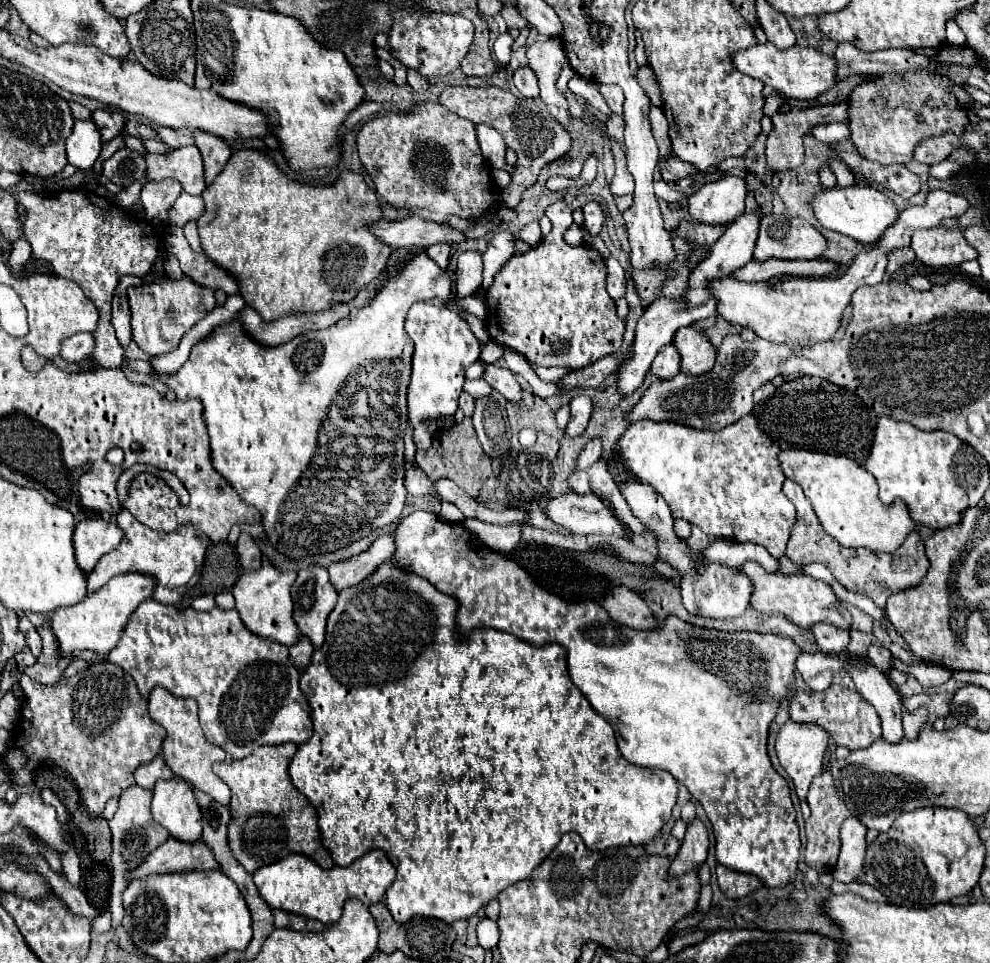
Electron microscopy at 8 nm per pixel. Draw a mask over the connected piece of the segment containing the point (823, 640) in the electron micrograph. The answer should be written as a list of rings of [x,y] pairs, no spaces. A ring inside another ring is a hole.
[[[815,624],[813,628],[817,648],[825,654],[839,654],[849,642],[849,630],[835,628],[831,624]]]

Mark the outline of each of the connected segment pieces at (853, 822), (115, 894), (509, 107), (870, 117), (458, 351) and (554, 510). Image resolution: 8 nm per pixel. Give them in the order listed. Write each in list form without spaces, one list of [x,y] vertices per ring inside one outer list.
[[[849,816],[841,824],[841,854],[833,870],[835,880],[853,882],[859,876],[867,850],[865,834],[867,834],[867,826],[855,816]]]
[[[139,786],[127,788],[119,798],[119,808],[117,808],[115,816],[109,820],[109,828],[111,828],[111,834],[113,834],[113,854],[111,854],[113,874],[108,910],[111,912],[114,929],[118,928],[124,916],[121,895],[125,886],[129,884],[127,872],[133,872],[135,866],[139,866],[145,860],[147,854],[151,854],[159,844],[163,844],[169,838],[167,828],[163,828],[161,824],[155,824],[155,820],[151,816],[151,798],[153,798],[151,790],[145,790],[145,788],[139,788]]]
[[[447,86],[439,96],[439,104],[445,106],[447,110],[471,120],[471,122],[495,128],[503,136],[505,144],[511,150],[515,150],[515,154],[519,158],[517,160],[519,170],[515,174],[511,174],[513,182],[509,184],[509,188],[503,190],[503,202],[511,208],[515,208],[521,202],[521,194],[537,182],[539,170],[545,164],[565,156],[573,146],[571,136],[567,134],[563,124],[557,122],[557,118],[553,114],[533,112],[533,110],[521,106],[521,100],[515,94],[511,94],[509,90],[497,88],[497,86],[479,86],[479,88],[471,88],[471,86],[451,88],[451,86]]]
[[[907,72],[905,76],[901,76],[901,74],[885,74],[885,76],[881,76],[881,78],[875,80],[875,82],[869,82],[869,84],[863,84],[863,86],[855,88],[855,90],[851,92],[851,98],[849,98],[849,104],[851,104],[851,126],[849,126],[849,128],[851,128],[851,140],[855,142],[859,154],[861,154],[863,158],[875,160],[875,162],[879,162],[879,164],[907,164],[907,162],[911,160],[913,148],[915,148],[923,138],[943,134],[945,130],[951,130],[951,132],[961,134],[961,132],[963,132],[963,126],[969,122],[969,118],[965,116],[965,112],[957,110],[957,100],[947,92],[947,86],[949,86],[949,84],[951,84],[951,82],[949,82],[947,78],[943,78],[943,76],[935,76],[935,74],[929,74],[929,72]]]
[[[419,302],[407,312],[405,330],[415,342],[411,384],[407,390],[409,420],[415,426],[415,446],[425,450],[431,446],[431,434],[425,430],[421,420],[455,414],[457,398],[465,382],[465,370],[479,358],[481,344],[467,324],[459,324],[459,318],[445,306],[431,302]]]
[[[563,494],[549,502],[545,508],[547,518],[553,522],[569,528],[577,536],[597,534],[597,536],[633,536],[631,528],[621,522],[605,504],[601,498],[593,494]]]

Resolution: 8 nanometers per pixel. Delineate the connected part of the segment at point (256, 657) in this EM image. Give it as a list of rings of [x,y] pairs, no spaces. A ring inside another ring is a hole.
[[[145,600],[133,612],[119,644],[111,650],[107,660],[133,676],[143,698],[147,698],[155,686],[165,688],[177,698],[193,698],[199,706],[205,738],[223,748],[231,758],[245,758],[259,746],[269,744],[295,742],[301,746],[311,738],[311,708],[299,688],[301,672],[291,664],[289,648],[275,640],[253,636],[237,610],[221,610],[217,606],[209,612],[197,612],[193,608],[177,610],[175,606],[159,604],[157,600]]]

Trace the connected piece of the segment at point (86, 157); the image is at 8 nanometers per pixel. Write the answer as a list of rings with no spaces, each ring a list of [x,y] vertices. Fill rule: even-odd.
[[[75,120],[73,134],[65,142],[69,164],[79,170],[89,170],[99,158],[103,140],[99,136],[99,128],[91,124],[91,120]]]

